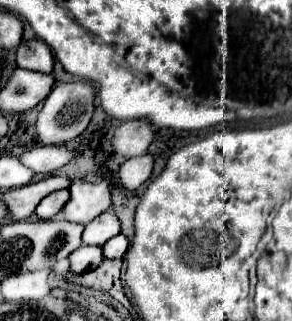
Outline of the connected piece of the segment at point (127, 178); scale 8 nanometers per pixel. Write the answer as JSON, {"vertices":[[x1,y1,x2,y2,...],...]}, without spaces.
{"vertices":[[151,155,127,159,119,169,119,183,127,191,137,191,149,179,151,169,153,169,153,157]]}

